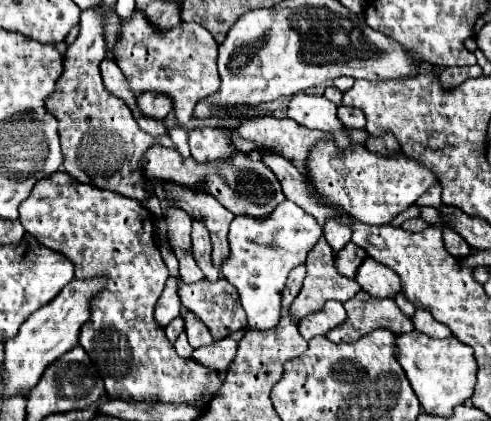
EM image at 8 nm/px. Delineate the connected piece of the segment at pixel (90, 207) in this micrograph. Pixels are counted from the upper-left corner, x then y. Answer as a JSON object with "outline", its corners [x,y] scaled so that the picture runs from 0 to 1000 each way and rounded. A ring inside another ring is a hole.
{"outline":[[[112,409],[108,418],[79,428],[63,466],[43,480],[39,523],[47,542],[59,556],[67,556],[84,580],[92,580],[112,599],[132,603],[149,622],[153,660],[161,665],[198,660],[198,656],[218,660],[218,679],[206,694],[198,694],[198,703],[185,713],[185,755],[165,774],[161,822],[173,827],[173,836],[206,884],[222,941],[242,941],[242,945],[251,941],[255,950],[279,950],[279,955],[287,955],[291,945],[291,955],[299,960],[312,955],[393,960],[401,945],[409,945],[409,931],[418,922],[430,926],[450,922],[454,903],[446,884],[422,879],[385,850],[365,850],[356,827],[340,812],[336,784],[324,779],[312,760],[316,717],[328,703],[344,651],[316,580],[316,561],[312,561],[316,518],[299,494],[291,494],[279,475],[181,437],[165,437],[132,409]]]}

